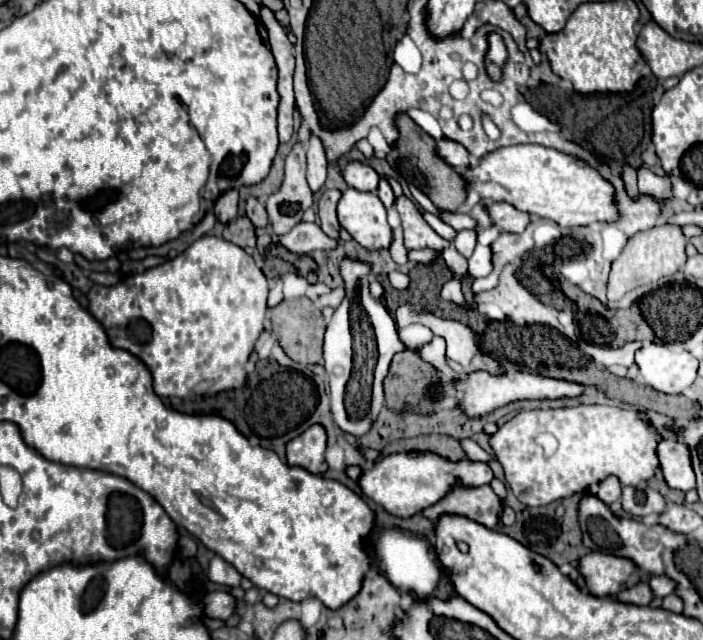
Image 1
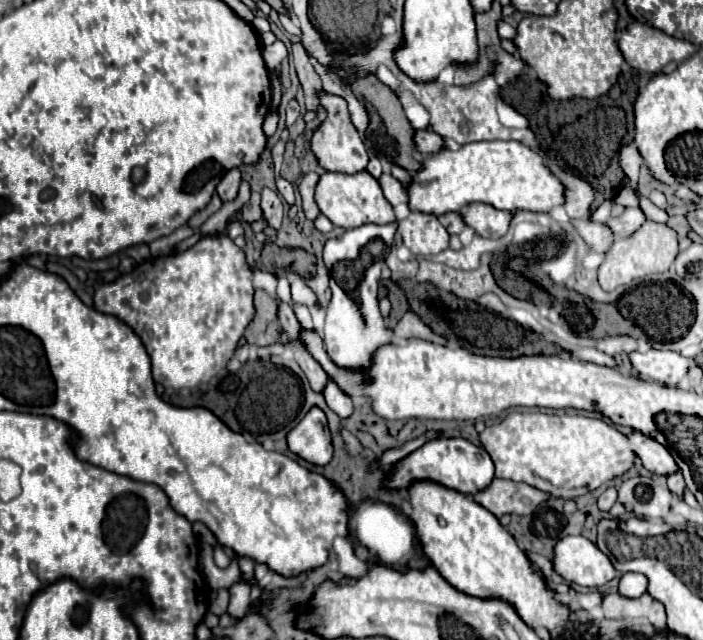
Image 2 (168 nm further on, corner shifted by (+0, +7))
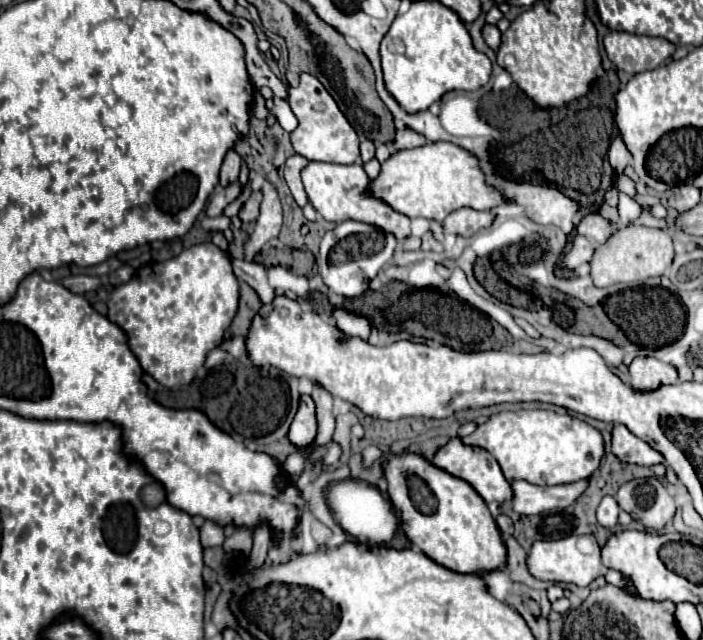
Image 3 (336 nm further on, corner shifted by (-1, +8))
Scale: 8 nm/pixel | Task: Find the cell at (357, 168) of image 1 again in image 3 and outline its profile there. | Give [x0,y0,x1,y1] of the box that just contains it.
[288,73,360,163]

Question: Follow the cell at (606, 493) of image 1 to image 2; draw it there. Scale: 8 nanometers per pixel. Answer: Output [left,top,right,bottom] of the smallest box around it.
[597,488,617,512]

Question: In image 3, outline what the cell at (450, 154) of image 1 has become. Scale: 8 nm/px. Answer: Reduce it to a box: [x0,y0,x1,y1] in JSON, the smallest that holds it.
[390,127,426,149]

